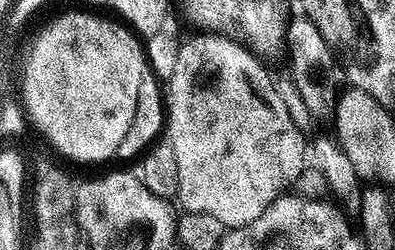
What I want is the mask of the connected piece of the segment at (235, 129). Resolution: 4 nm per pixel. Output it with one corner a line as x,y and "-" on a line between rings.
198,32
197,37
190,41
181,41
179,55
176,60
175,71
167,81
167,92
164,94
167,106
167,139
171,147
175,147
175,160
179,166
179,191
176,200
181,201
181,209
184,212
203,211
203,215
211,215
223,223
226,230
238,229
247,223
255,223
271,203
282,196
286,191
292,190
295,179
299,176
299,171
307,168
307,137
301,134
301,129
297,126
297,121
293,118
293,113
289,110
287,102
281,98
281,93
277,90
275,82
269,78
269,73
264,69
262,58
245,49
238,41
232,41
230,37
220,37
218,33

